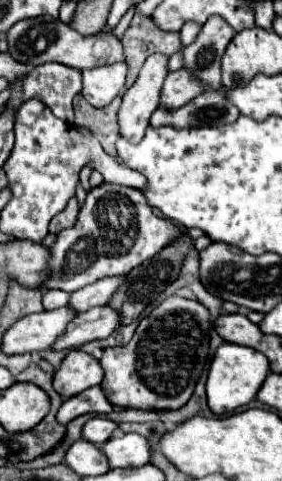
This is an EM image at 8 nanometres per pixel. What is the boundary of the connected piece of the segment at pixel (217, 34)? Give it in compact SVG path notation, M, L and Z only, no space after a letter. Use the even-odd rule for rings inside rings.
M212 16L196 36L196 40L182 50L184 68L204 80L208 88L218 90L220 84L220 58L236 32L220 18Z

